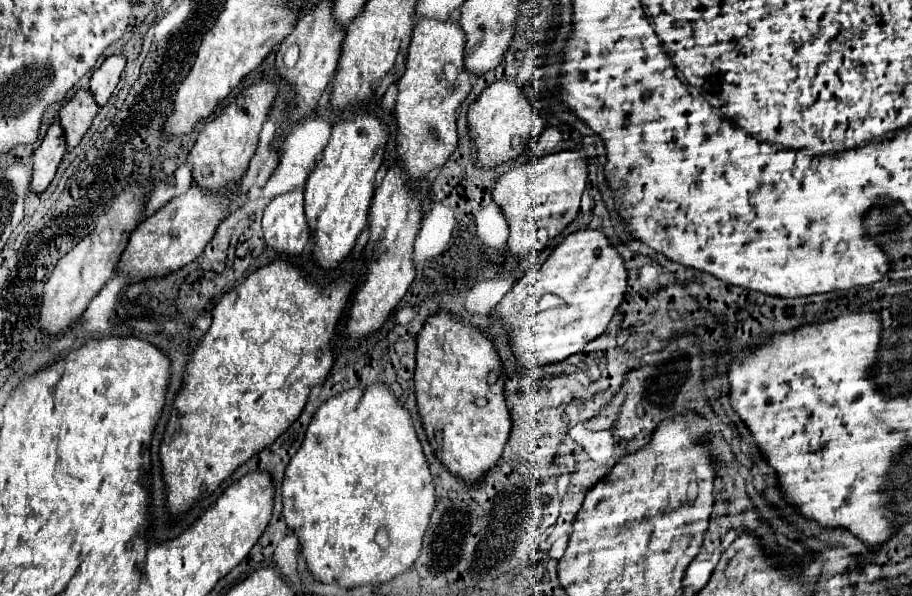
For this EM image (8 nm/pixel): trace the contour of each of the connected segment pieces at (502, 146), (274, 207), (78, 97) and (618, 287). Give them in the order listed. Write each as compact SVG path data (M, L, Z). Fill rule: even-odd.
M514 78L510 80L496 80L490 84L480 98L470 106L468 112L470 122L470 134L474 136L476 152L478 152L478 164L492 168L496 164L502 164L510 158L516 158L524 152L524 148L532 142L532 134L538 134L536 130L544 128L544 122L536 116L526 92L516 86Z
M294 190L270 200L264 210L266 244L278 252L300 254L310 240L310 226L304 214L304 192Z
M78 90L60 110L60 124L66 134L68 150L74 148L80 138L90 128L94 116L98 114L98 104L94 104L94 96L90 96L90 90Z
M588 226L572 232L562 238L562 242L554 248L554 252L546 258L546 262L538 270L530 270L524 274L516 286L502 298L502 302L494 308L494 316L502 318L510 326L510 344L512 352L518 358L522 374L534 376L538 368L550 362L560 362L570 354L580 352L590 340L600 336L606 326L610 324L614 312L624 300L624 292L628 286L628 272L624 266L622 256L610 244L608 236L596 228L590 230Z

